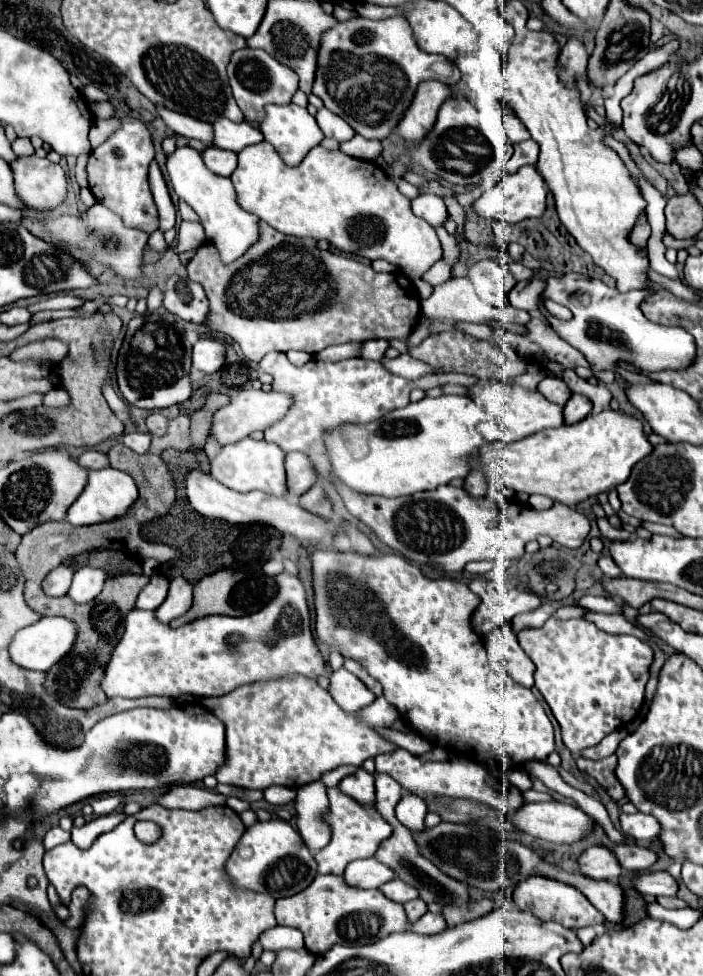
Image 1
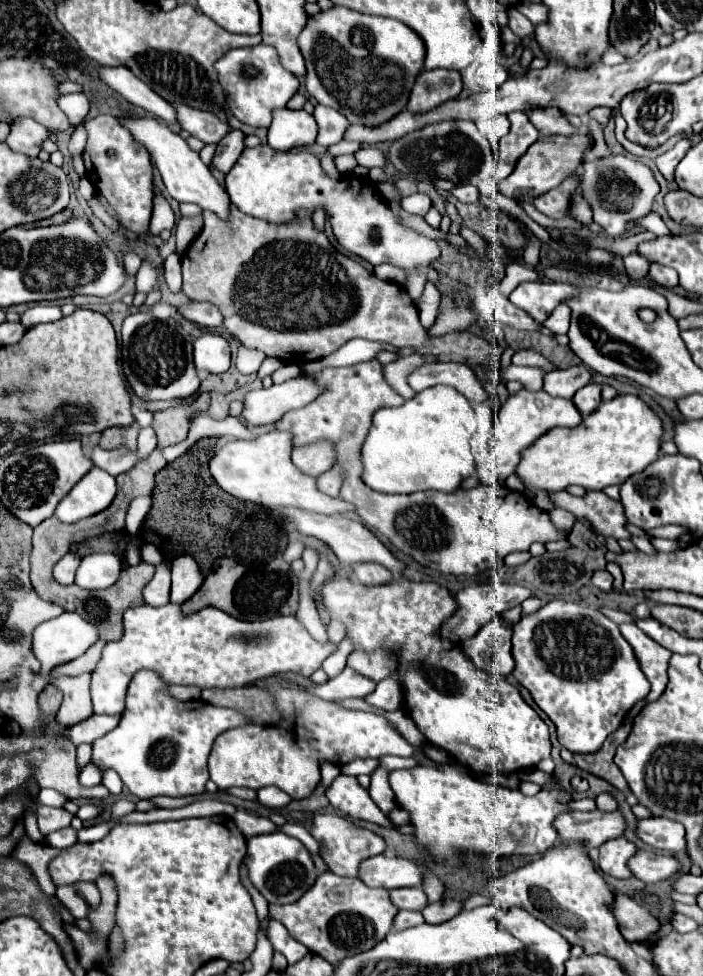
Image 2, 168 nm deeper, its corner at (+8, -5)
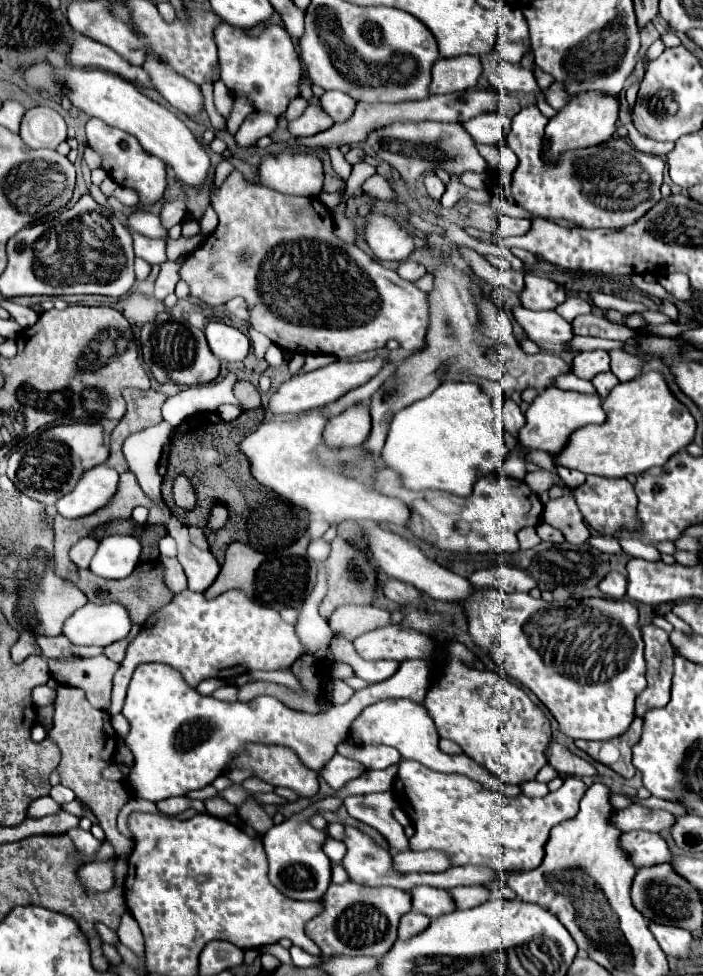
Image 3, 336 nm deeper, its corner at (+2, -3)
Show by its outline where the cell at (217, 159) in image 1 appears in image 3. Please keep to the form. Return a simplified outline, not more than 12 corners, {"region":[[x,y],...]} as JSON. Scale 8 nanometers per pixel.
{"region":[[253,112],[235,134],[237,146],[251,146],[277,128],[277,116]]}

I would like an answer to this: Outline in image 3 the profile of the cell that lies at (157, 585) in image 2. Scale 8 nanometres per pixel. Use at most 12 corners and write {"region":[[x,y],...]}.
{"region":[[161,558],[165,584],[173,594],[187,588],[185,572],[177,558]]}

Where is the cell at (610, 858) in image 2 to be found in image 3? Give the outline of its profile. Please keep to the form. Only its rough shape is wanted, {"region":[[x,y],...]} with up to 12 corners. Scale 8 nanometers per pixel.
{"region":[[625,832],[621,848],[635,868],[669,862],[663,836]]}

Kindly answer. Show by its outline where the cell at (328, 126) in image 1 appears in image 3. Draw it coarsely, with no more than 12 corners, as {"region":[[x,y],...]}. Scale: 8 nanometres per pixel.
{"region":[[327,90],[321,104],[335,122],[347,122],[355,100],[339,90]]}

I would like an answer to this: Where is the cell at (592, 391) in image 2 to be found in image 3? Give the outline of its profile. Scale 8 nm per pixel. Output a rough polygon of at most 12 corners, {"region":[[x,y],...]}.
{"region":[[609,370],[593,378],[601,398],[619,384],[617,376]]}

